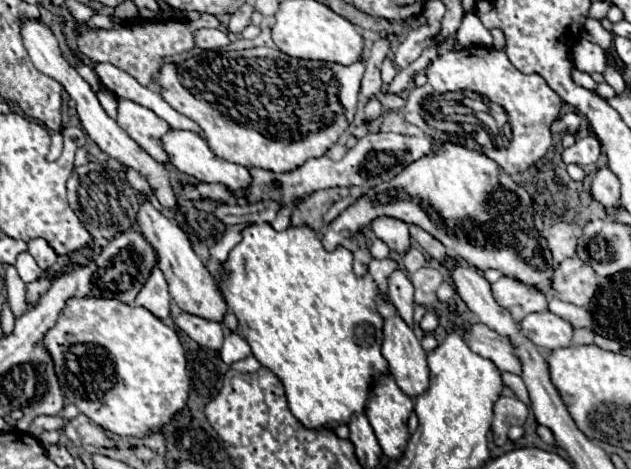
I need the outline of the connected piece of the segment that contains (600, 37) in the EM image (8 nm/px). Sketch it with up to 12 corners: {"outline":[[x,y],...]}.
{"outline":[[596,18],[584,24],[584,38],[600,44],[610,62],[614,60],[608,48],[612,32],[604,30]]}

